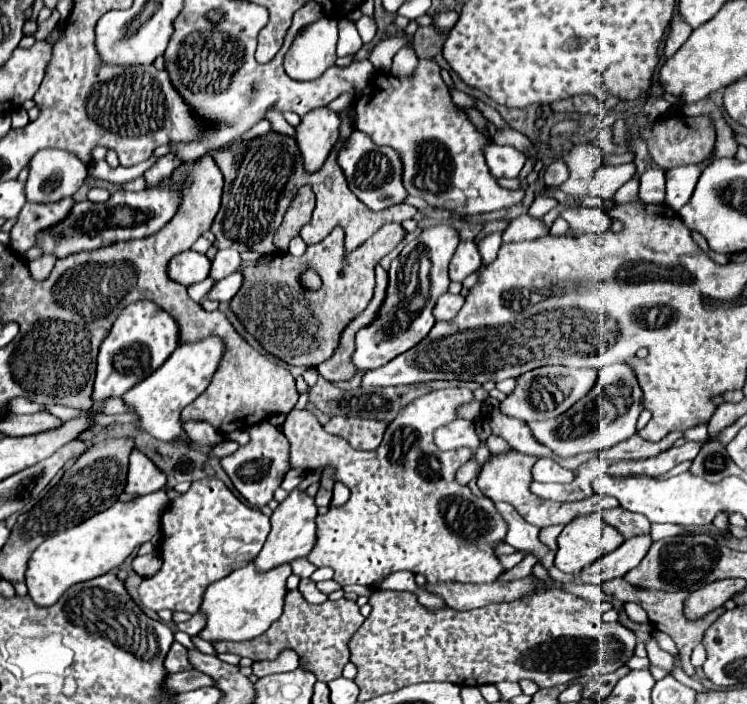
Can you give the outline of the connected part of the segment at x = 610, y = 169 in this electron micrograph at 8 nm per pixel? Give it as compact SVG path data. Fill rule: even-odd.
M632 163L617 166L602 165L590 180L589 195L611 200L617 190L634 175L634 171L636 169Z

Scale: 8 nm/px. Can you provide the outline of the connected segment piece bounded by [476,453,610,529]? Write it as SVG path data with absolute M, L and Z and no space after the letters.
M514 453L514 455L490 455L490 459L484 463L480 477L478 477L478 487L482 489L482 493L486 493L486 497L490 497L492 501L504 501L510 503L524 521L528 521L530 525L536 527L548 527L548 525L566 525L570 523L574 517L578 515L586 515L596 511L596 508L610 508L610 496L600 496L593 494L592 496L572 501L572 503L558 503L549 499L542 499L538 495L534 495L530 491L530 483L532 483L532 465L536 463L536 455L522 455L522 453Z

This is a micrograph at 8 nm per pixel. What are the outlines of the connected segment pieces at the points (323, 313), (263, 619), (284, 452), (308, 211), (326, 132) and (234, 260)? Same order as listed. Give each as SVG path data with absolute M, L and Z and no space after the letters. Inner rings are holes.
M386 223L368 241L346 253L344 231L334 227L332 233L306 249L302 257L276 255L272 261L246 267L244 283L232 299L232 311L244 323L256 341L274 357L302 367L318 367L322 361L330 359L338 349L340 335L344 327L366 309L374 293L374 267L388 255L404 237L400 223ZM312 269L320 275L322 287L308 291L300 283L300 273Z
M254 563L232 571L226 579L212 583L206 589L202 611L208 615L208 623L202 629L200 637L206 641L246 641L262 635L280 615L286 595L286 579L290 577L290 565L280 565L270 571L256 571Z
M268 421L250 427L249 435L252 437L252 441L248 445L240 447L238 451L234 451L232 455L224 457L222 459L222 467L228 473L228 477L232 479L234 487L240 491L240 495L252 507L264 507L272 499L274 491L280 487L284 475L290 469L290 465L288 465L288 441Z
M302 187L296 199L292 201L290 209L286 211L280 229L274 235L274 245L280 251L286 251L290 239L294 239L300 233L300 229L312 219L312 211L314 211L314 193L310 191L310 187Z
M320 107L310 111L302 117L300 125L296 127L296 143L304 159L304 171L314 173L318 171L326 157L330 155L336 139L338 139L338 127L342 117L354 115L350 109L344 113L334 113L328 107Z
M220 249L212 261L212 269L210 269L210 277L220 281L226 275L234 273L236 267L240 265L240 253L236 249Z

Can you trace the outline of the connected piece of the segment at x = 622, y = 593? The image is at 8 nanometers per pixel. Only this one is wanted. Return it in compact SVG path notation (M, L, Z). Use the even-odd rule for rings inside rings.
M610 579L610 581L606 581L606 583L602 583L602 591L606 593L606 595L610 595L610 597L614 597L614 599L618 599L618 601L622 601L622 603L628 603L628 601L634 601L634 603L638 603L638 605L642 605L644 607L644 611L648 613L648 619L650 619L650 623L652 623L652 627L656 629L656 631L662 631L662 633L666 633L666 635L670 635L672 637L672 641L676 643L676 647L680 649L680 657L682 657L682 669L684 669L684 673L686 675L690 675L690 677L694 677L694 667L690 665L690 653L692 653L692 649L702 641L702 637L704 637L704 631L726 611L724 607L720 607L718 611L712 611L710 615L706 615L704 619L700 619L698 623L690 623L690 621L686 621L686 619L682 619L682 607L684 607L684 597L688 597L688 591L674 591L674 593L668 593L668 591L654 591L654 589L644 589L644 587L634 587L634 585L630 585L628 581L624 581L624 579Z

